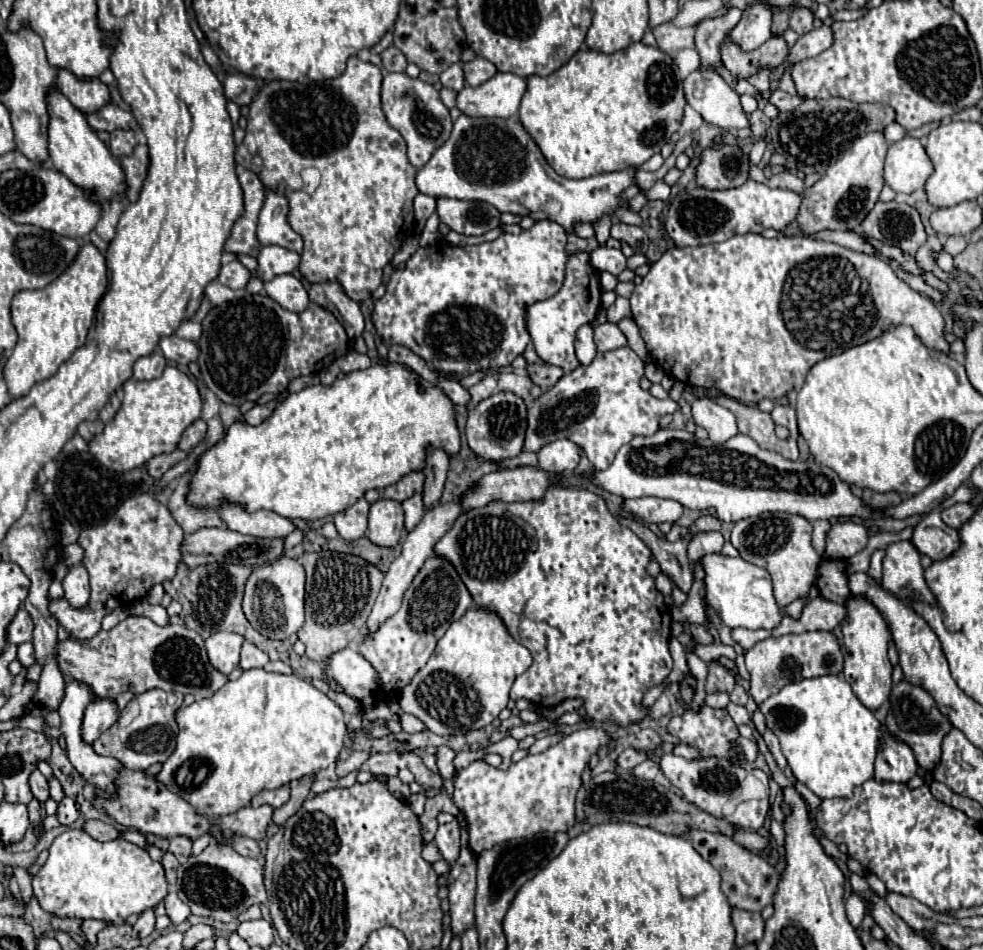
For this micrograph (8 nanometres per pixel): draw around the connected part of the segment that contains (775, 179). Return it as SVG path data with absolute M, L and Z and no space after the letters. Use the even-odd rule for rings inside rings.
M788 171L778 173L778 175L772 175L772 177L768 179L768 185L770 185L770 187L780 187L780 189L790 189L790 191L794 191L794 193L802 193L802 191L806 189L806 187L804 187L804 181L798 179L794 173L788 173Z

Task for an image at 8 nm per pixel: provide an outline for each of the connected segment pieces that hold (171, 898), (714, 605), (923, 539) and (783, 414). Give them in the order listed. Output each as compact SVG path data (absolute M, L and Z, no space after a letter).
M170 891L170 893L166 895L164 905L166 905L166 915L170 917L170 921L172 921L174 925L178 925L178 923L186 921L186 919L188 919L188 915L190 915L188 905L186 905L186 903L182 903L174 891Z
M708 553L700 559L704 569L704 599L728 627L746 629L774 629L782 621L782 609L778 607L770 575L766 569L744 561L742 557L726 557L722 553Z
M936 509L916 525L912 543L920 553L938 561L950 557L960 547L960 535L958 529L952 529L942 521L940 511Z
M774 405L774 409L772 409L772 419L774 419L776 425L788 425L792 437L798 437L794 407L790 407L790 405Z

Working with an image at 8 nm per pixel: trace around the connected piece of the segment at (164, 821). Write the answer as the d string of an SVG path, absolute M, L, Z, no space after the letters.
M124 769L116 781L116 787L118 787L118 793L114 795L112 801L98 797L94 801L94 805L100 811L114 817L124 827L136 827L144 835L152 833L152 835L160 835L160 837L168 837L168 839L178 837L178 835L196 839L210 831L208 817L194 813L194 809L190 809L190 805L186 801L182 801L182 797L170 793L164 785L158 785L156 777L148 777L144 771Z

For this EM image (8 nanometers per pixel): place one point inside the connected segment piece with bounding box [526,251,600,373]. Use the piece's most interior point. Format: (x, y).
(553, 323)

